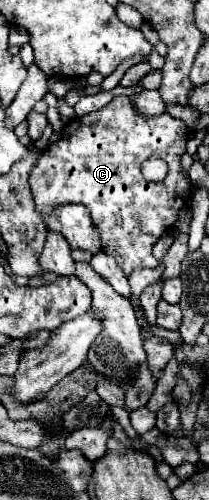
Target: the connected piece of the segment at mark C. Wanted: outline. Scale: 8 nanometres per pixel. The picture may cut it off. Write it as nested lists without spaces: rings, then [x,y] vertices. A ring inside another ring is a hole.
[[[126,96],[114,98],[104,110],[70,120],[62,130],[62,138],[40,154],[38,164],[32,168],[30,174],[36,210],[48,212],[56,204],[80,202],[90,210],[90,218],[102,238],[102,250],[114,256],[114,260],[126,274],[136,268],[156,268],[158,260],[152,256],[152,246],[158,242],[160,236],[174,228],[180,208],[186,206],[186,198],[190,198],[192,194],[192,184],[180,170],[180,156],[186,152],[186,140],[186,124],[182,120],[172,118],[170,114],[148,118],[138,114]],[[152,156],[162,158],[170,166],[170,174],[162,182],[148,182],[140,172],[142,162]]]

